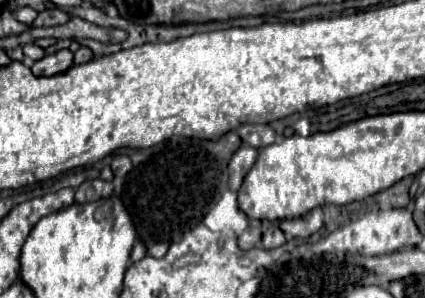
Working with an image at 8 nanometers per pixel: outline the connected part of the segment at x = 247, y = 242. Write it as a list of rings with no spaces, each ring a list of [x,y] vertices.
[[[250,225],[240,237],[238,237],[238,245],[240,245],[240,249],[244,249],[244,251],[248,251],[248,249],[252,249],[252,247],[256,247],[258,243],[260,243],[260,229],[256,227],[256,225]]]

